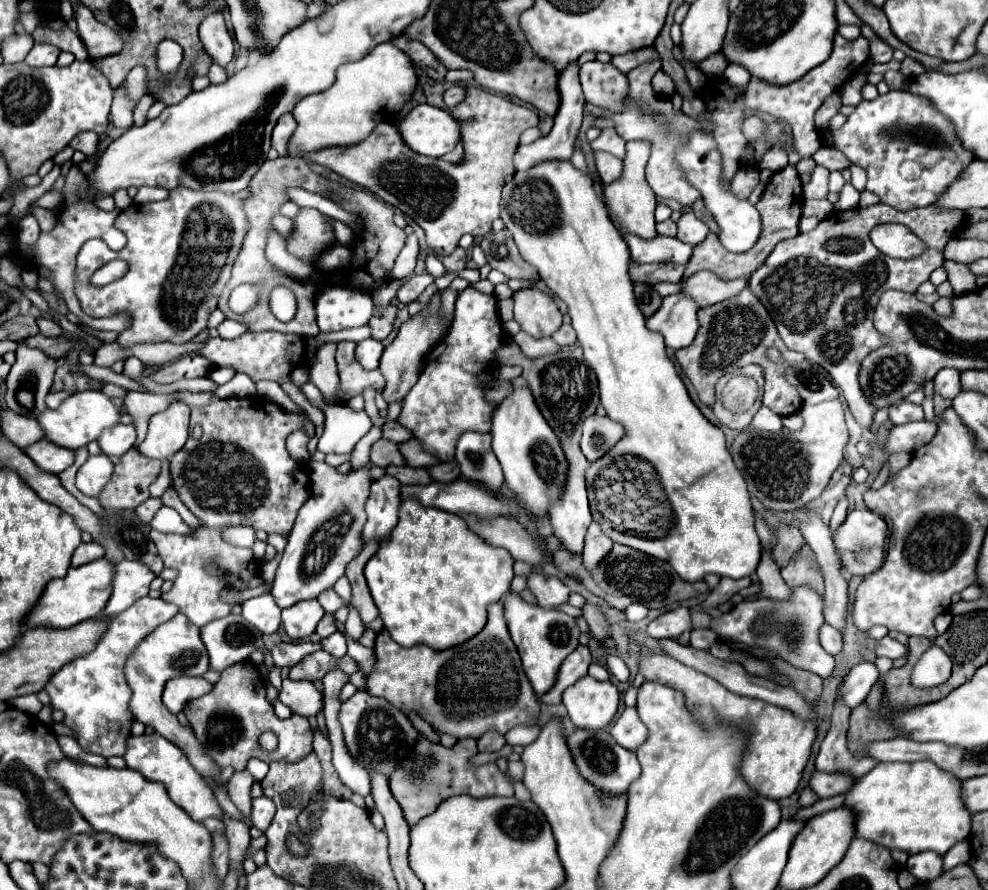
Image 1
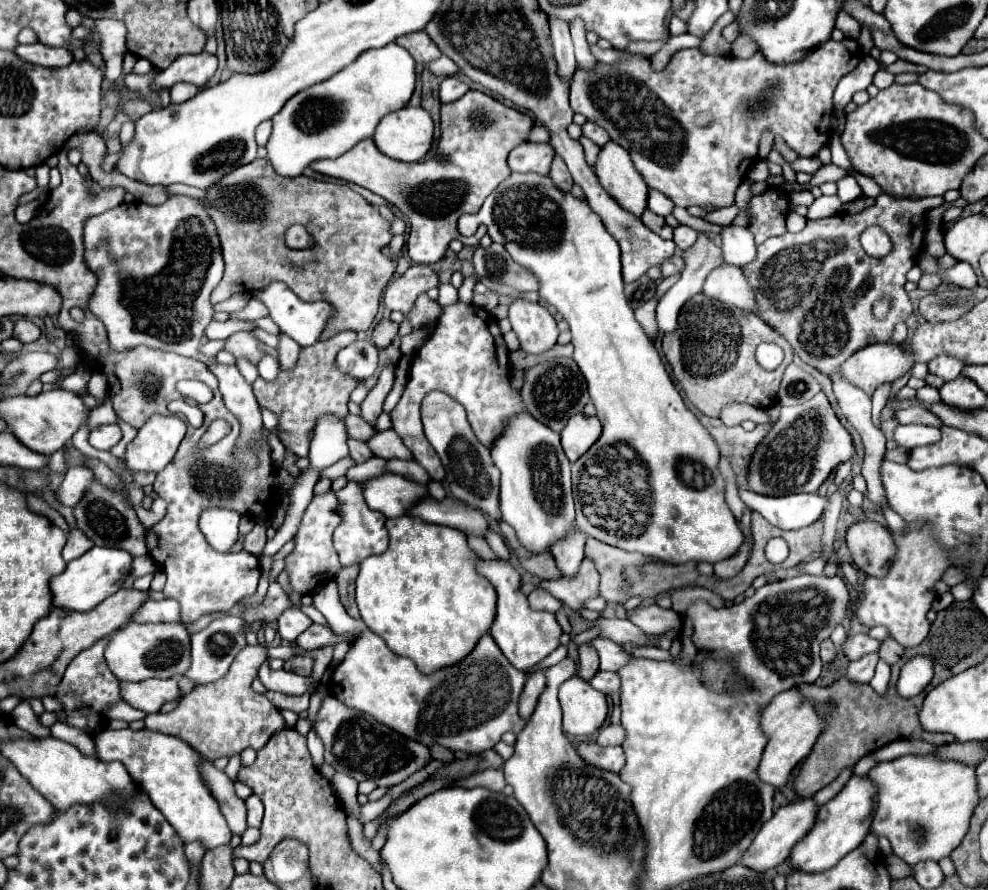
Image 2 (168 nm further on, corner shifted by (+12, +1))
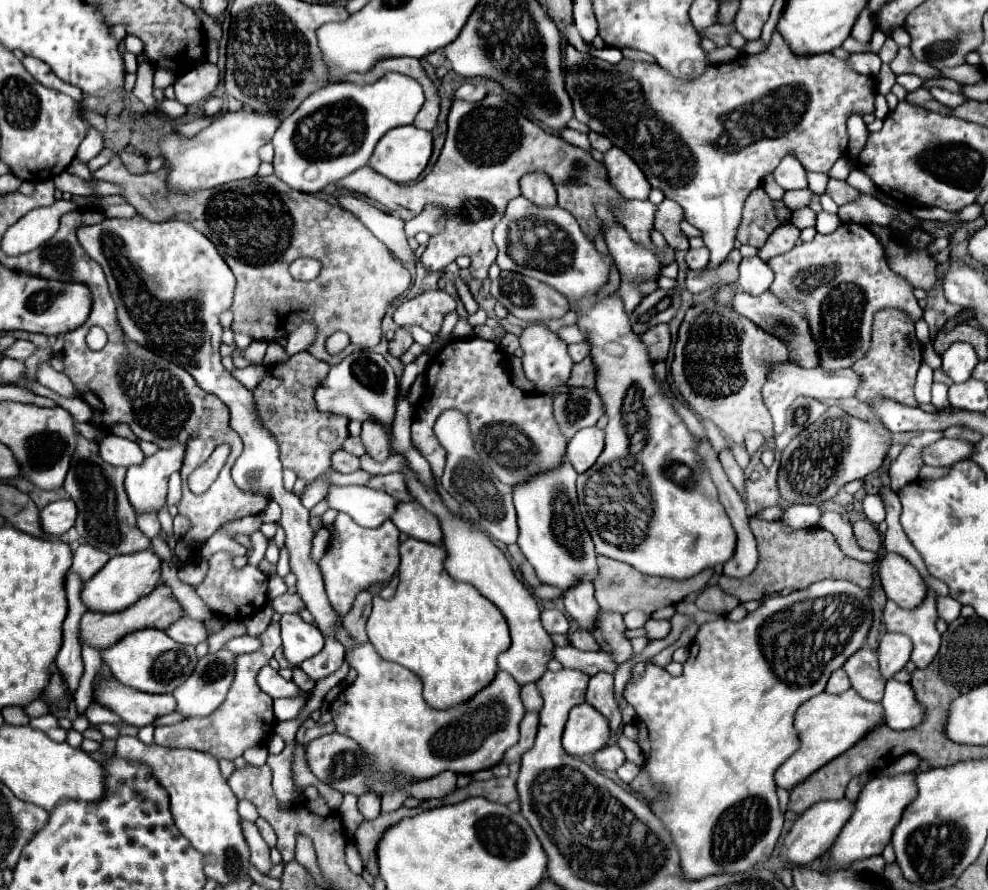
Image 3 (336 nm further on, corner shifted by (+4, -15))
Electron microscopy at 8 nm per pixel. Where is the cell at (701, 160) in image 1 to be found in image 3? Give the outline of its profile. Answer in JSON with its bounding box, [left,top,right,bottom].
[738,256,774,296]

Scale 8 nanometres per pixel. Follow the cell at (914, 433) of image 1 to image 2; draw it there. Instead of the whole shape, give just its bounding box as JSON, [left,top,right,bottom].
[894,426,940,450]

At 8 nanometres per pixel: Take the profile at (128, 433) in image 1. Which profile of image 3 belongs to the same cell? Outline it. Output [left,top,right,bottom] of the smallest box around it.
[100,436,144,468]

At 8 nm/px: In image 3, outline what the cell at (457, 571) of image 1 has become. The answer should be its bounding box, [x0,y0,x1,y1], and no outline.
[368,538,510,710]

